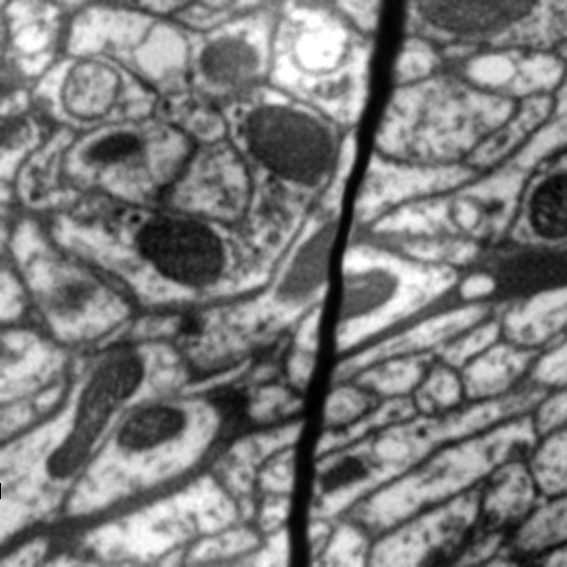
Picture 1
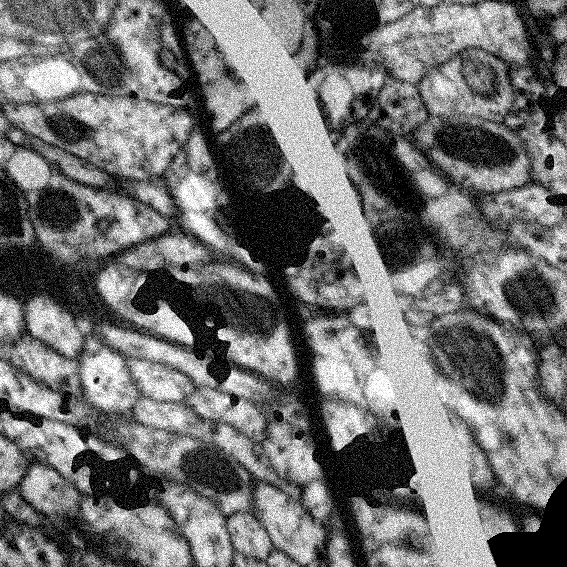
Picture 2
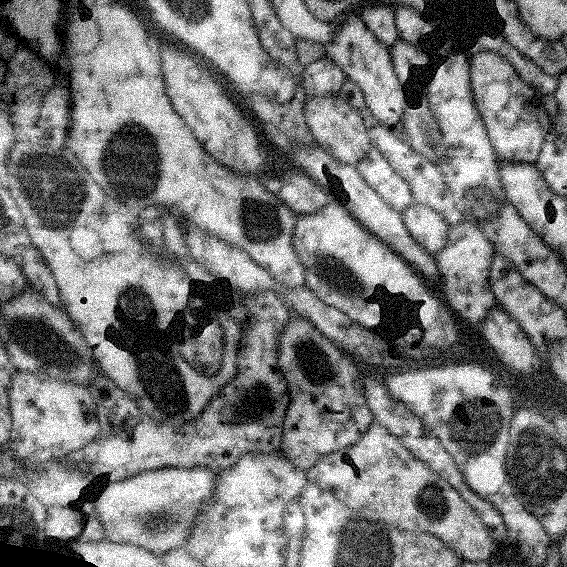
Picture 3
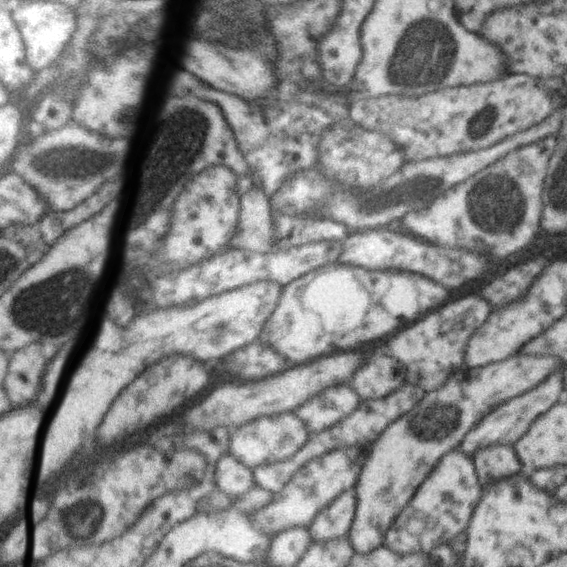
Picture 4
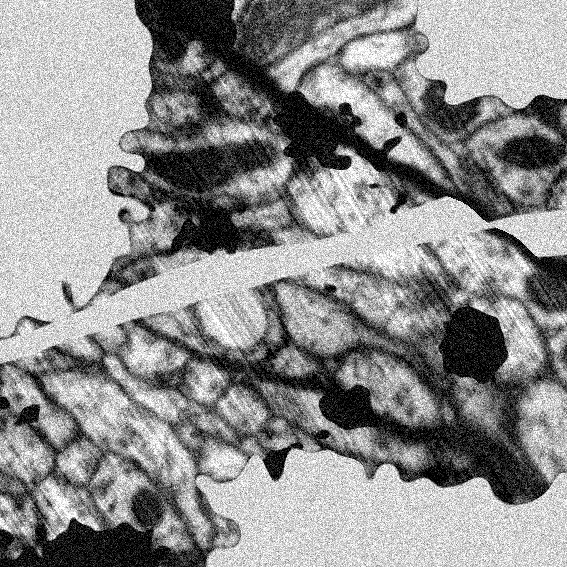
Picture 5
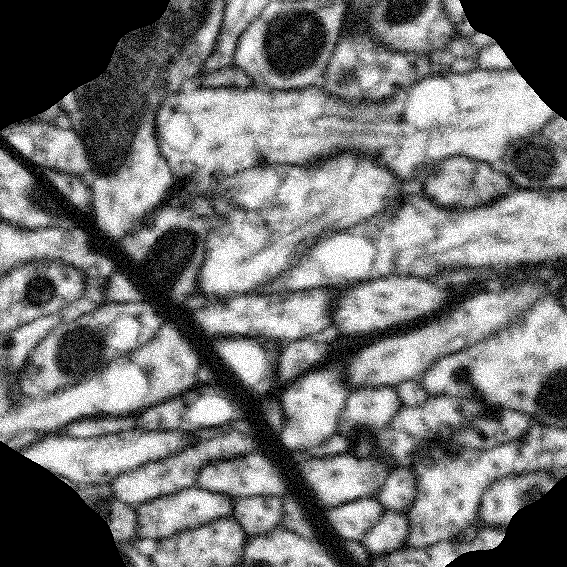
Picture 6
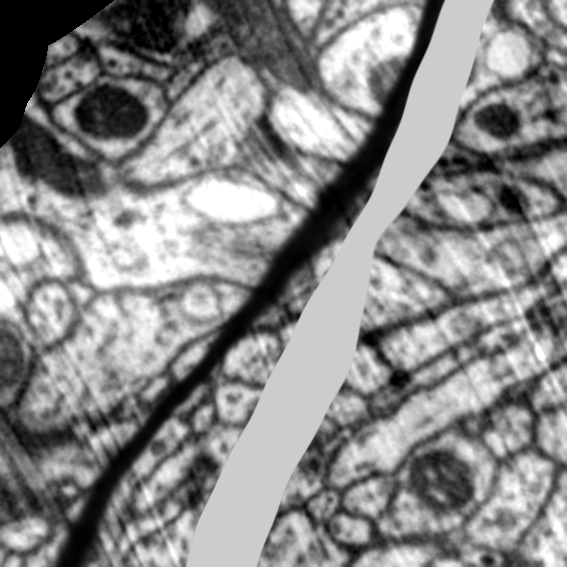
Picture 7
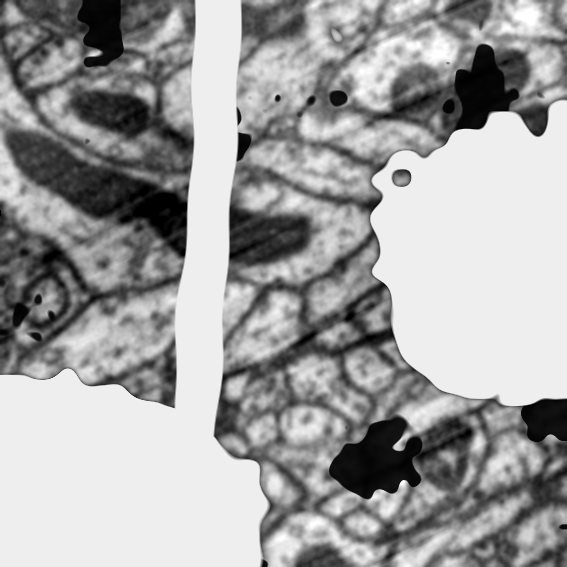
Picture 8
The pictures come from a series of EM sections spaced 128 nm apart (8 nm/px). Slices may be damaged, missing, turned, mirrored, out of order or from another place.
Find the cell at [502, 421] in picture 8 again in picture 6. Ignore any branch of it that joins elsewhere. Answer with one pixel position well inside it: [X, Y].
[257, 516]

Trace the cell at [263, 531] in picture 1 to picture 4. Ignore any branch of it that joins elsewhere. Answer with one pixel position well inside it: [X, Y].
[233, 478]

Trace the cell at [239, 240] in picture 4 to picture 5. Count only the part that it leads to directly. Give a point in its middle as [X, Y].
[278, 215]

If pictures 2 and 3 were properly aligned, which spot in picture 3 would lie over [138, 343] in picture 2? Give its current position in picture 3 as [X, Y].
[439, 274]

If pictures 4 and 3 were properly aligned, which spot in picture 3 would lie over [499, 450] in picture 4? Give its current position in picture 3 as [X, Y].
[549, 194]

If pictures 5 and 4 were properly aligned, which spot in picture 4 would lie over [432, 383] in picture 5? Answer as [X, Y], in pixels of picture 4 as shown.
[121, 379]

